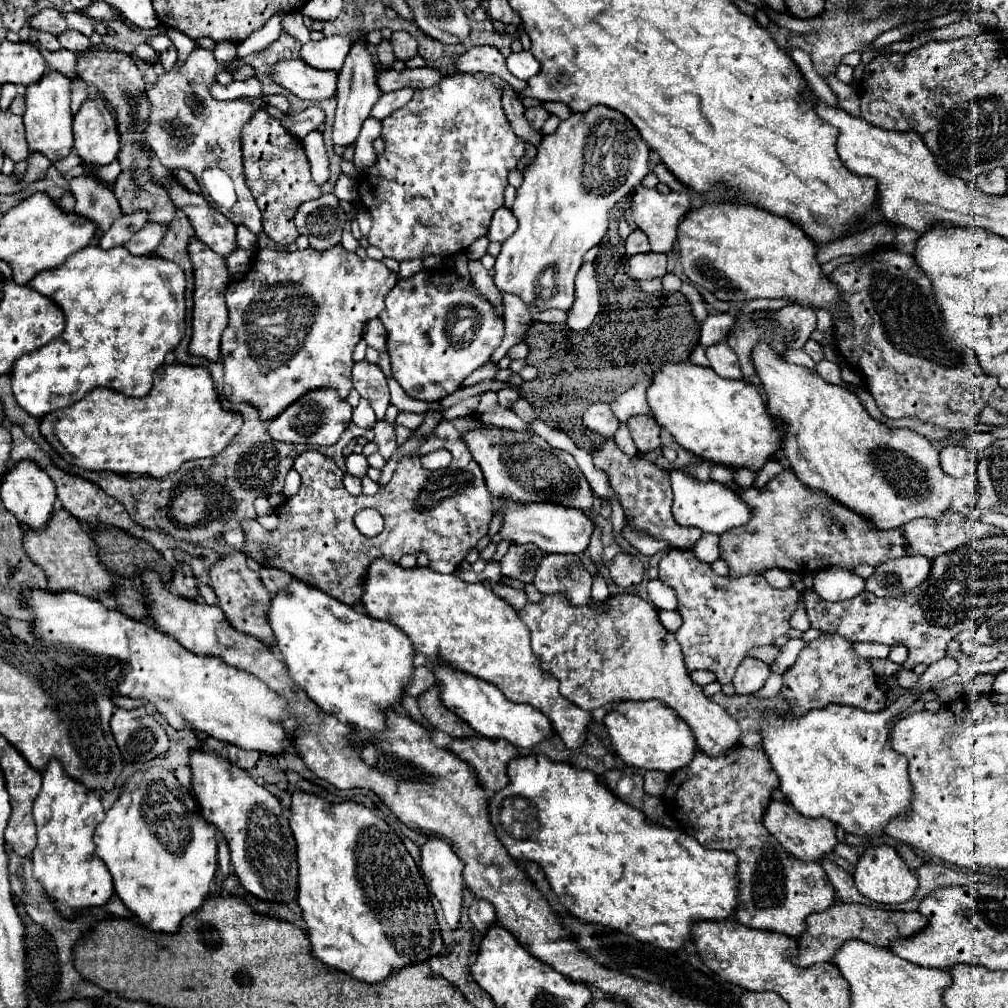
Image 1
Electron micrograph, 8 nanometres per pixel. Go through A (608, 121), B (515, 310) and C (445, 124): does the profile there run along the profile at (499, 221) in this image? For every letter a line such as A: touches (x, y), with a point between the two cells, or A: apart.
A: touches (515, 229)
B: apart
C: touches (491, 218)

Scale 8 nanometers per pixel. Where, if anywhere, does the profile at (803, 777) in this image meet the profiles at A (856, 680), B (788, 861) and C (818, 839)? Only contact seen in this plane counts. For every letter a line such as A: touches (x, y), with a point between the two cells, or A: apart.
A: touches (837, 704)
B: touches (771, 767)
C: touches (810, 816)

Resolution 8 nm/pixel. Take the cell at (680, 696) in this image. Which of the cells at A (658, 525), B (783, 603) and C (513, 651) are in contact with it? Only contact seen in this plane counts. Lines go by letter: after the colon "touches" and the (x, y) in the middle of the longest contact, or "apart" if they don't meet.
A: apart
B: touches (680, 652)
C: touches (530, 643)

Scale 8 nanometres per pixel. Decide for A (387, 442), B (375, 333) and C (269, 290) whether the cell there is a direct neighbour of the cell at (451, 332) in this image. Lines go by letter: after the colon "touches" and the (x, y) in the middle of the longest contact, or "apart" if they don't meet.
A: apart
B: touches (385, 344)
C: touches (386, 296)

